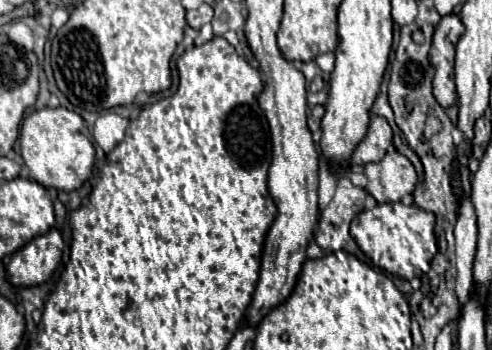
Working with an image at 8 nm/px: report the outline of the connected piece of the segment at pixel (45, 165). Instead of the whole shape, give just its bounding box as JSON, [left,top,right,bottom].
[21,106,95,190]

